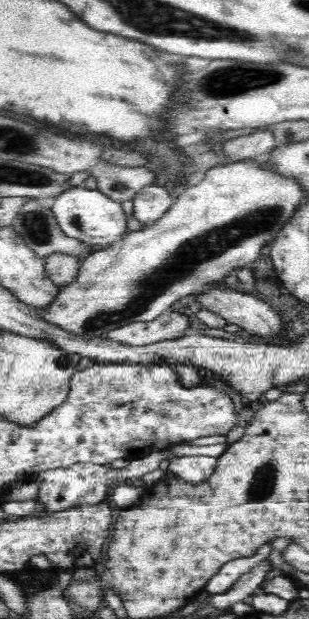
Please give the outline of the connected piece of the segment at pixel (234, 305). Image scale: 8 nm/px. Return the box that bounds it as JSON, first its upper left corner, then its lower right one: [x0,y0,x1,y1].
[196,286,284,342]

